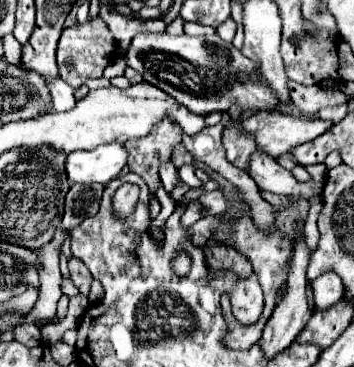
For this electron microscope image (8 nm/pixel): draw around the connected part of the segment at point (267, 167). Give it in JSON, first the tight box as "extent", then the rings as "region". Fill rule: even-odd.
{"extent":[250,149,322,197],"region":[[[256,149],[254,157],[250,159],[250,177],[258,183],[262,191],[276,193],[276,195],[296,195],[296,197],[312,197],[322,193],[322,183],[308,181],[308,183],[298,183],[290,171],[282,169],[278,161],[270,155],[264,153],[264,149]]]}

